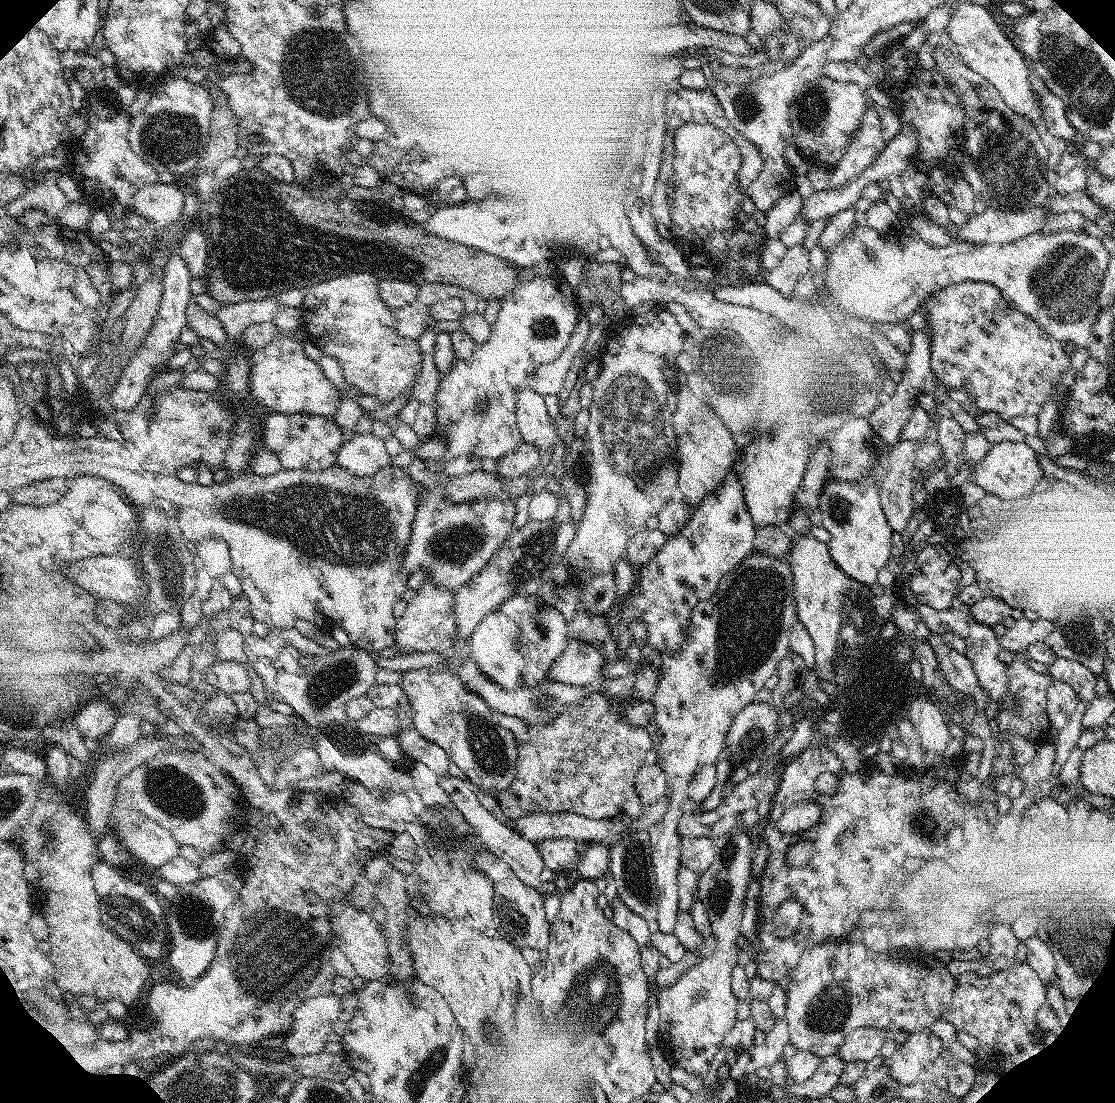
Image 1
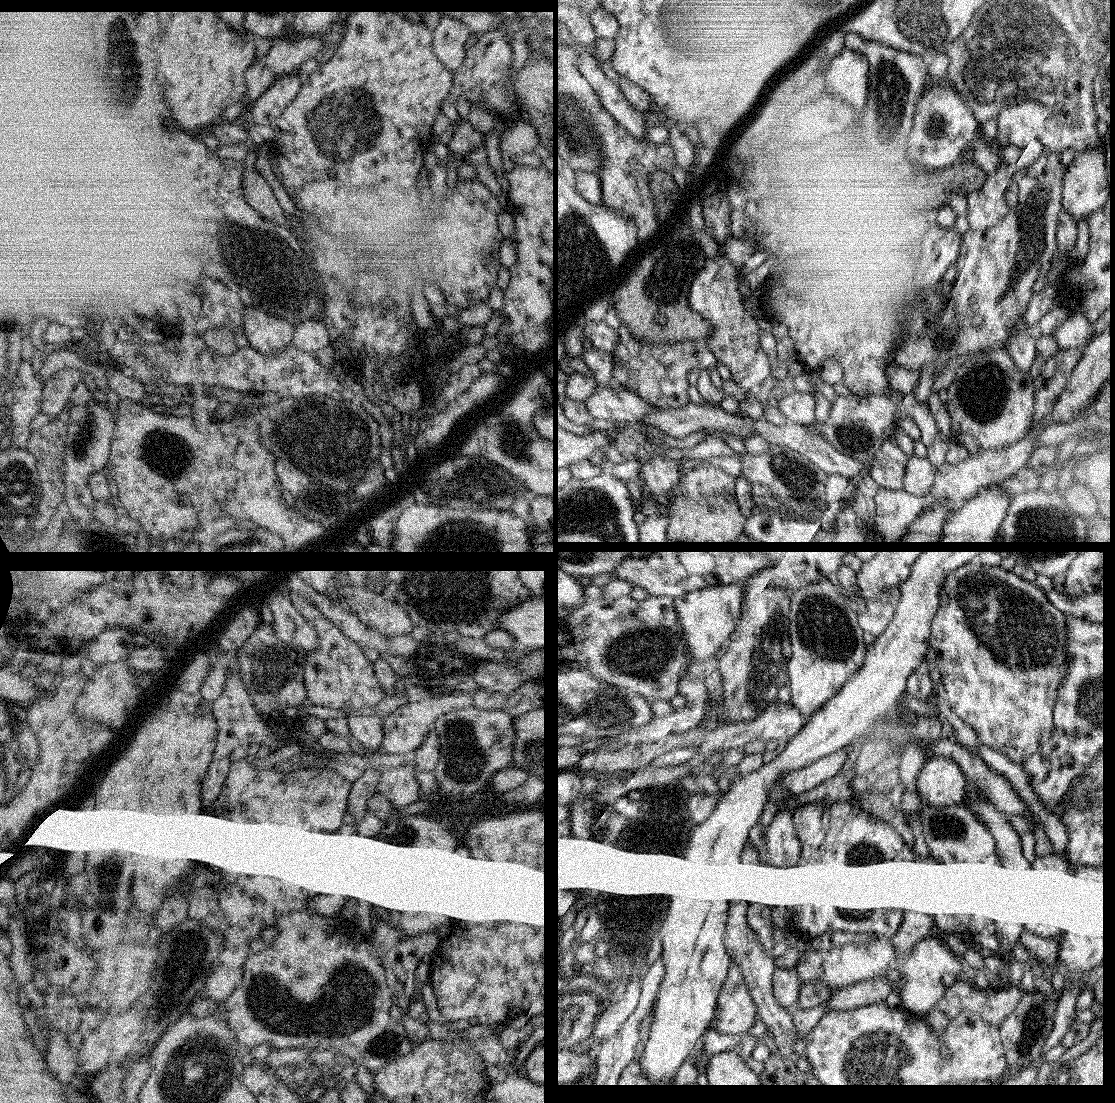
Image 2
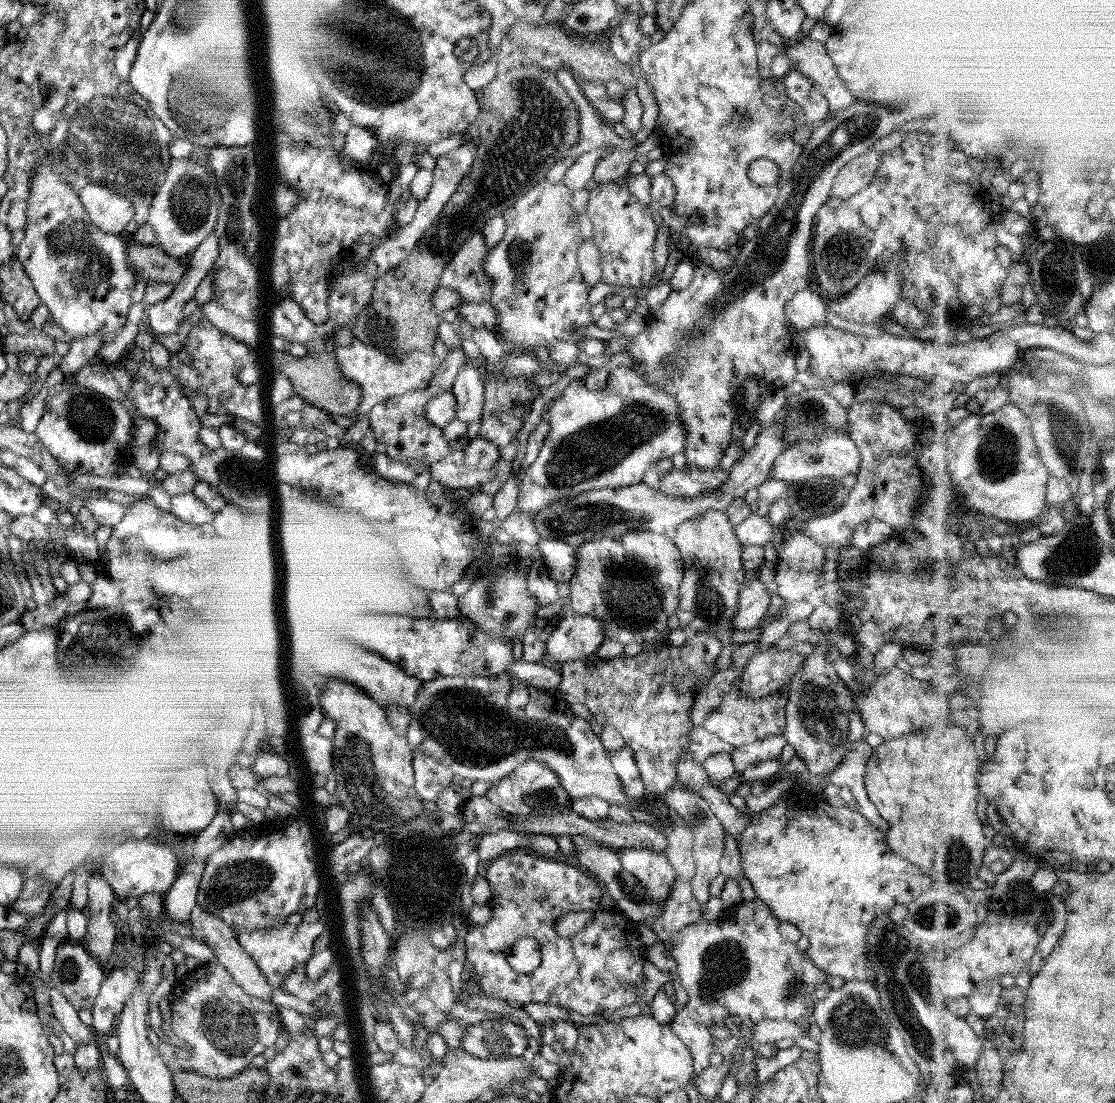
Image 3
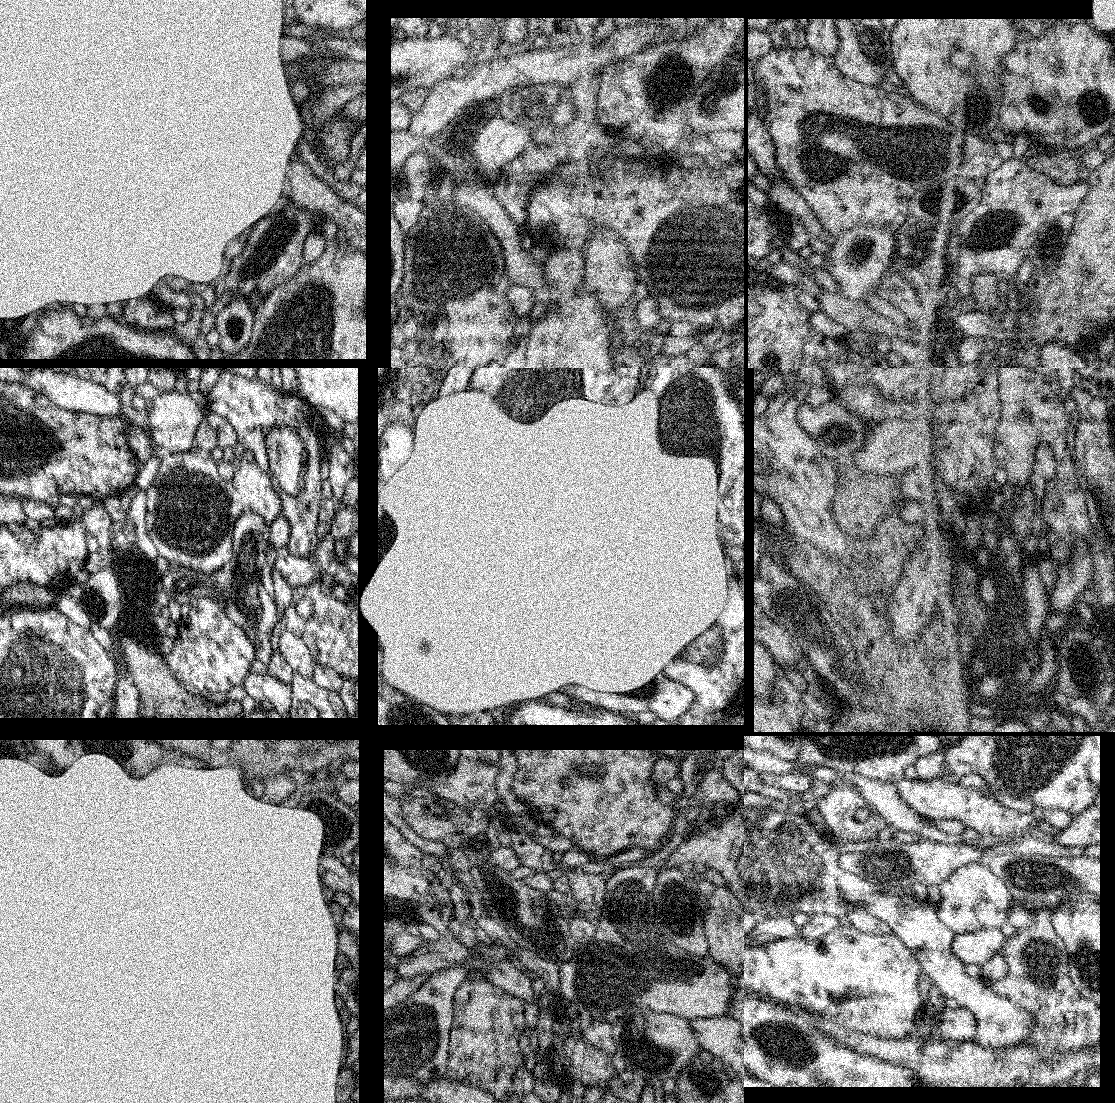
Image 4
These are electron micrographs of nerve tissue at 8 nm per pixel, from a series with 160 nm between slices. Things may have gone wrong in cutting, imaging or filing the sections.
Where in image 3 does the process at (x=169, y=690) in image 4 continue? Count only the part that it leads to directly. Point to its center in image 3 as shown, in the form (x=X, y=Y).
(x=210, y=1099)

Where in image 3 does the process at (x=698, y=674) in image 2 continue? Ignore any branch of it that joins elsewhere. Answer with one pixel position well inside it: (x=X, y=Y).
(x=433, y=777)

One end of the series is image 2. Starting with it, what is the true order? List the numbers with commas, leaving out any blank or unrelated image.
2, 3, 1, 4

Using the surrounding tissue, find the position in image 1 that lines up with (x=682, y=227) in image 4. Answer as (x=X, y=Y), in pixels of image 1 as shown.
(x=268, y=919)

